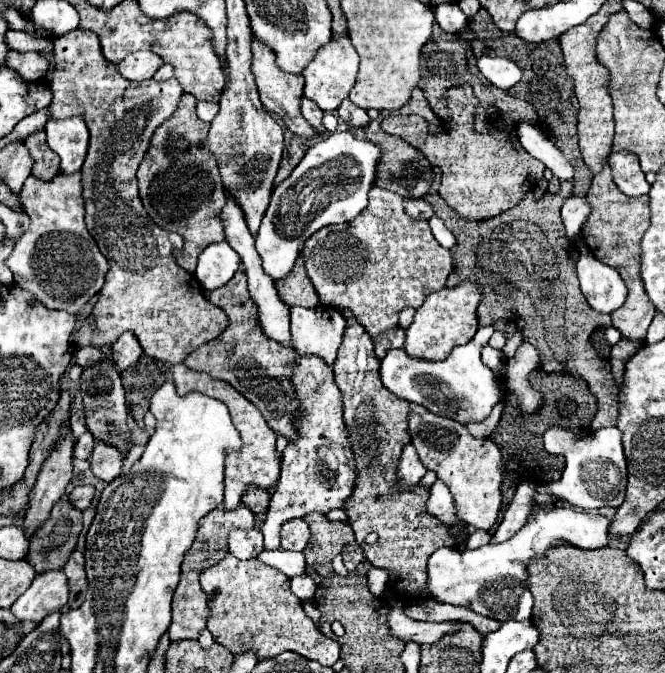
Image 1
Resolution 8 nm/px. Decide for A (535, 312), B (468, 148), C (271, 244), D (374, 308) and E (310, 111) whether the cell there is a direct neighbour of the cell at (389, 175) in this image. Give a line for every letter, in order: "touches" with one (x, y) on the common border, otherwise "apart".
A: touches (431, 181)
B: touches (405, 142)
C: touches (378, 158)
D: touches (390, 190)
E: apart

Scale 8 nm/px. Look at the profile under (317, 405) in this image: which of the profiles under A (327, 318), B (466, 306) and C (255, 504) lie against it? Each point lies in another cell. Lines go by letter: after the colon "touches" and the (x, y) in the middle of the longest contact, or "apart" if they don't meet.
A: touches (316, 356)
B: apart
C: touches (269, 502)

